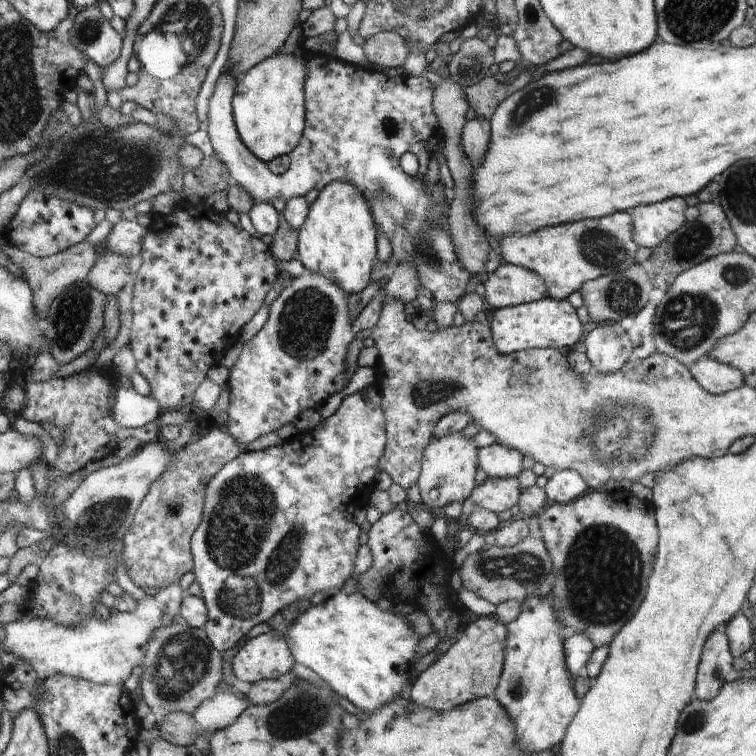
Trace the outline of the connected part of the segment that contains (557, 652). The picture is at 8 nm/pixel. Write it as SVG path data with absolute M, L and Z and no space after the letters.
M549 595L528 596L522 603L520 616L506 625L509 629L506 638L506 658L501 682L498 684L493 697L502 708L506 709L509 720L513 720L514 732L517 732L518 748L526 752L544 752L550 750L556 744L560 744L572 723L574 716L579 712L578 697L574 696L576 690L572 690L572 676L566 670L566 656L564 641L562 641L562 624L558 622L557 612L550 602Z

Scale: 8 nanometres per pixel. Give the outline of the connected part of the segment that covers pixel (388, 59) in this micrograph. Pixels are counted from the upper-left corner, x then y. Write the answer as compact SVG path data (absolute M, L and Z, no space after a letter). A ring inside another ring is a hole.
M382 31L368 38L363 45L370 64L384 68L394 68L405 64L409 48L396 31Z

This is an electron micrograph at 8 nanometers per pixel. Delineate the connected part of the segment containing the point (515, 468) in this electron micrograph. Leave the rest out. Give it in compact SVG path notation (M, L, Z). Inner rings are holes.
M498 443L478 448L478 469L483 470L488 478L516 478L523 471L522 454Z

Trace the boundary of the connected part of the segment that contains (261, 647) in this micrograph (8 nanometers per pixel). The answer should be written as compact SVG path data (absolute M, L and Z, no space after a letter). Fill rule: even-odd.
M273 630L250 638L232 662L236 678L251 685L258 680L276 680L292 666L294 657L286 637Z

